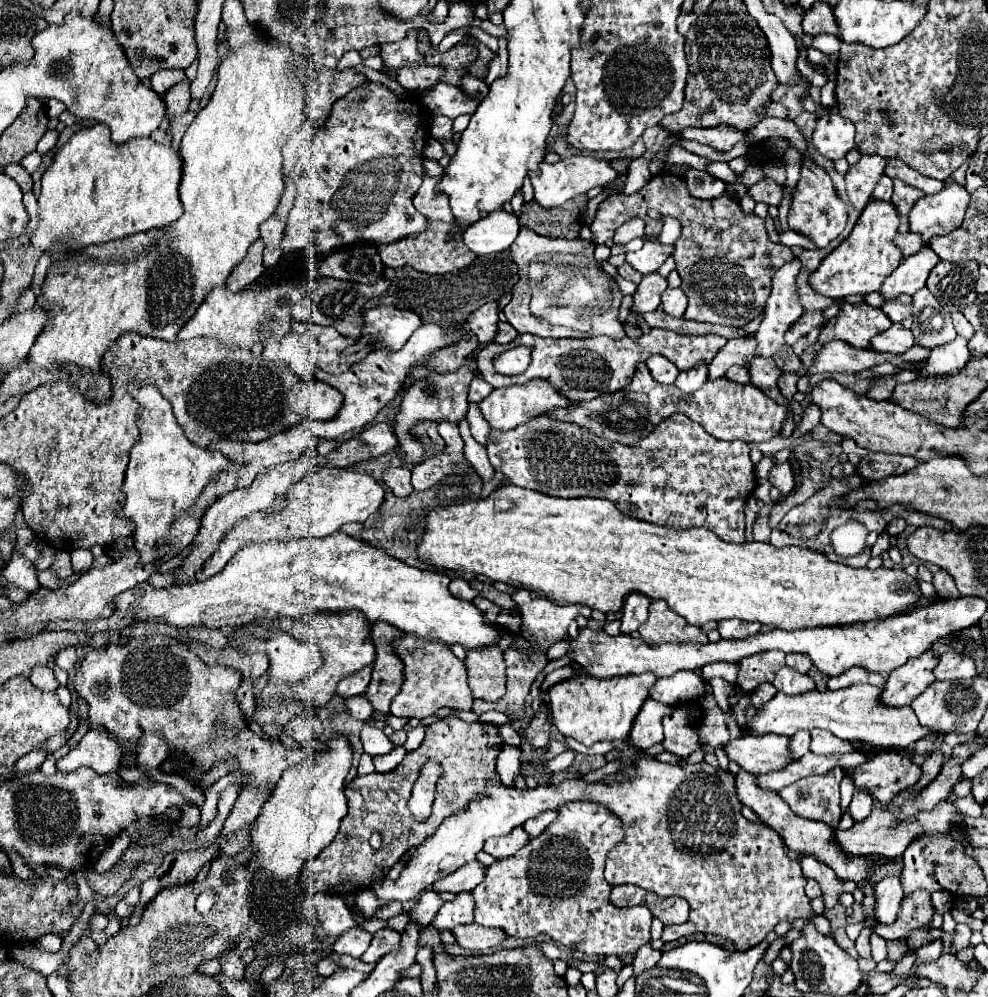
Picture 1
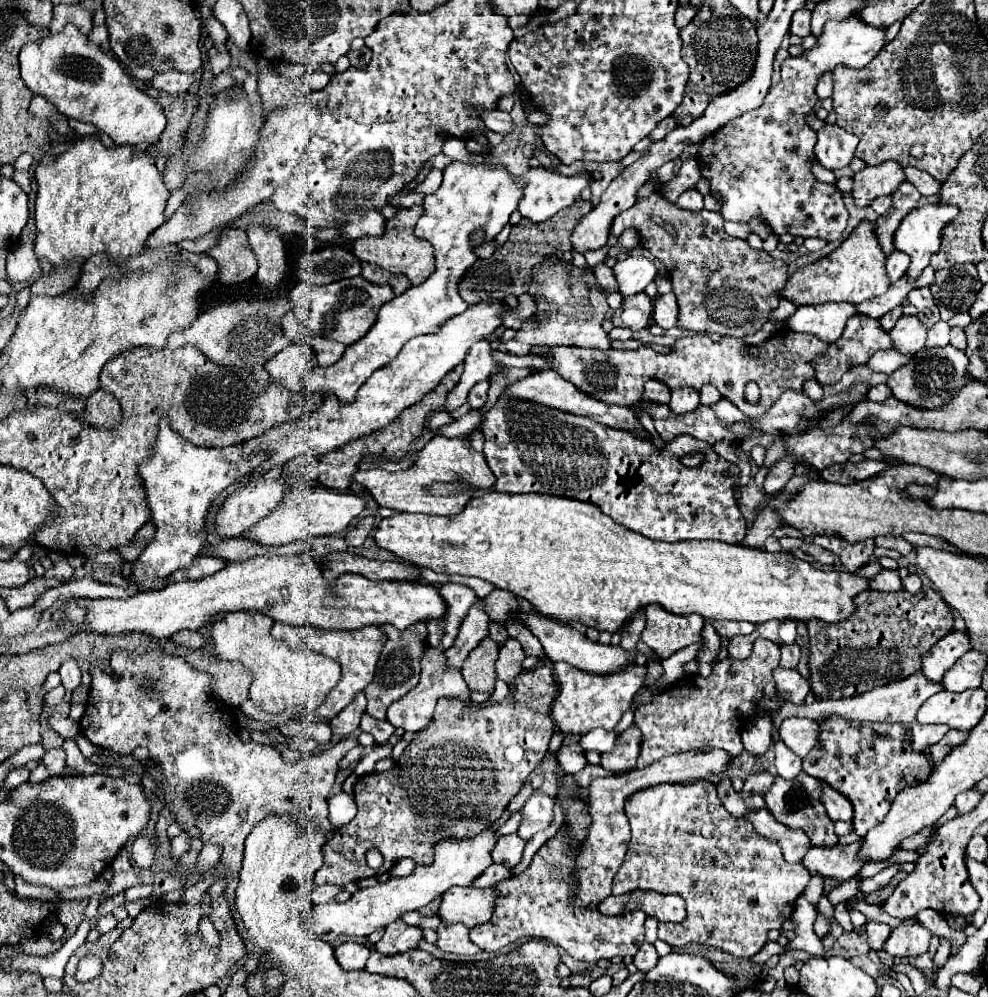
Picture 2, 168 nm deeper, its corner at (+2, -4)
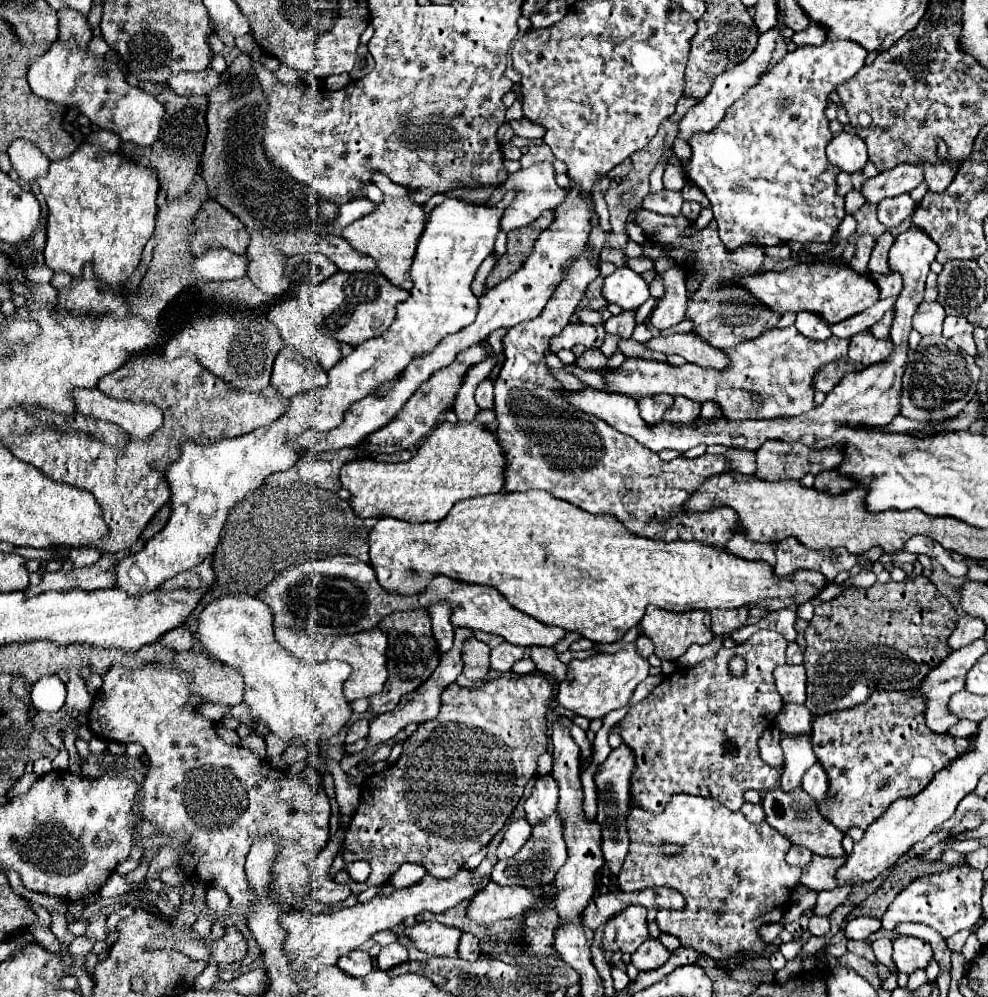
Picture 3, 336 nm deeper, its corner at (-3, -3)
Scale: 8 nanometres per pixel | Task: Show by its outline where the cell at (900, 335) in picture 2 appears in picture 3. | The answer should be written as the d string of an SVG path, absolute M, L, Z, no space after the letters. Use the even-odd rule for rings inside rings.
M922 302L914 314L914 330L918 330L922 336L930 334L942 334L942 322L946 314L944 308L938 302Z

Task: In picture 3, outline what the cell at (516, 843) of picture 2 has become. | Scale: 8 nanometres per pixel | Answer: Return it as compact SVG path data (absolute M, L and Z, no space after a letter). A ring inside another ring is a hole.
M514 820L508 826L508 830L506 830L506 834L498 846L498 852L496 852L498 860L512 858L522 848L522 844L526 844L526 840L530 838L530 832L532 832L532 828L526 820Z

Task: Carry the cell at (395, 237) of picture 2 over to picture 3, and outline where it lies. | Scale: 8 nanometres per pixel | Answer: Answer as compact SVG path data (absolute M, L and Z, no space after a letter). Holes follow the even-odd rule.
M384 196L383 201L377 204L376 212L368 214L356 222L352 222L348 228L344 228L342 238L350 242L352 248L356 248L360 254L372 256L378 262L380 272L398 288L410 290L412 280L408 276L408 270L412 266L418 244L418 236L422 234L426 222L426 212L422 204L416 204L411 199Z

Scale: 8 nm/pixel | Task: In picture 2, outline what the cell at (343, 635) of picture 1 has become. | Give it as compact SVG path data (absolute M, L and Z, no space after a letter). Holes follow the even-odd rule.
M305 625L305 627L291 627L287 631L287 643L291 647L303 647L305 651L313 651L313 653L331 657L341 665L341 669L343 669L341 681L337 683L337 687L331 689L325 703L311 713L313 719L333 719L341 709L345 709L353 701L353 697L357 693L361 693L373 681L379 653L385 643L385 633L375 625L367 625L361 629L353 629L353 631L349 631L349 629L343 629L343 631L341 629L317 629L313 625Z

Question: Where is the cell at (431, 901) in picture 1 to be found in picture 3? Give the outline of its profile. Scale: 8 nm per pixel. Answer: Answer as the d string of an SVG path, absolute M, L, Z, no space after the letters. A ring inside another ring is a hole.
M394 942L394 944L388 944L380 950L380 954L376 956L376 962L380 966L380 970L388 970L400 962L406 962L408 960L408 948L400 942Z

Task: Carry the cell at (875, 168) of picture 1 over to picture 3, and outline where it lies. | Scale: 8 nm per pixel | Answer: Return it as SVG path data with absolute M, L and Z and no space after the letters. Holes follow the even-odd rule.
M898 164L886 172L880 172L874 178L868 178L862 186L862 196L866 202L878 204L884 198L894 198L904 192L910 192L922 182L922 166Z

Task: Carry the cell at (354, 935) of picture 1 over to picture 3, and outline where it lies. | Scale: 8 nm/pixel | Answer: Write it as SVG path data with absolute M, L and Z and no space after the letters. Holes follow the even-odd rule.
M352 950L352 952L348 952L348 954L344 954L344 956L338 958L338 966L346 974L360 978L360 976L366 976L372 970L374 962L372 962L372 958L370 958L368 952L364 952L364 950Z

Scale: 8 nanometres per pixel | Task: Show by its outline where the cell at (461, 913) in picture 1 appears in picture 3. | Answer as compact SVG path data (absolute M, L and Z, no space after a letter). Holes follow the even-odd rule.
M490 880L490 884L486 884L486 888L470 900L466 916L472 922L490 926L494 922L520 916L526 908L536 904L538 898L554 900L554 886L518 888L518 886L498 886Z

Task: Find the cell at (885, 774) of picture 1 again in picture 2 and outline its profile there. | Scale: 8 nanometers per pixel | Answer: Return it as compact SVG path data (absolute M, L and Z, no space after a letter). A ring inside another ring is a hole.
M829 717L829 721L819 723L821 749L813 749L813 753L803 759L803 771L829 783L851 801L853 831L859 837L885 819L891 801L901 789L922 783L931 775L931 759L911 749L907 733L909 729L905 729L905 725L841 721L841 717Z

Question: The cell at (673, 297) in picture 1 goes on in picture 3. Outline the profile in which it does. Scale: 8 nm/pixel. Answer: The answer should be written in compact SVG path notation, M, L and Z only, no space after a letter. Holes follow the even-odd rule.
M668 268L664 274L666 294L658 300L650 314L650 324L658 330L670 328L684 320L686 312L686 272L682 268Z

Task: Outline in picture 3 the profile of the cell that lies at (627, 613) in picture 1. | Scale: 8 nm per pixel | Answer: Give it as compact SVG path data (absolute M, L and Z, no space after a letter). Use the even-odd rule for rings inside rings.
M644 634L638 636L634 644L636 644L636 650L638 650L638 654L640 654L642 658L648 658L648 656L654 652L654 644L652 644L650 638L646 638Z

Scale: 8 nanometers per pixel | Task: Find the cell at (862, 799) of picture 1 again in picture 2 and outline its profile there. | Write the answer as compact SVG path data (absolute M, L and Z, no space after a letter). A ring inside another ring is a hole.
M821 783L821 803L825 805L827 815L833 821L847 821L847 823L851 823L851 819L853 819L851 803L841 793L837 793L835 789L831 789L825 783Z

